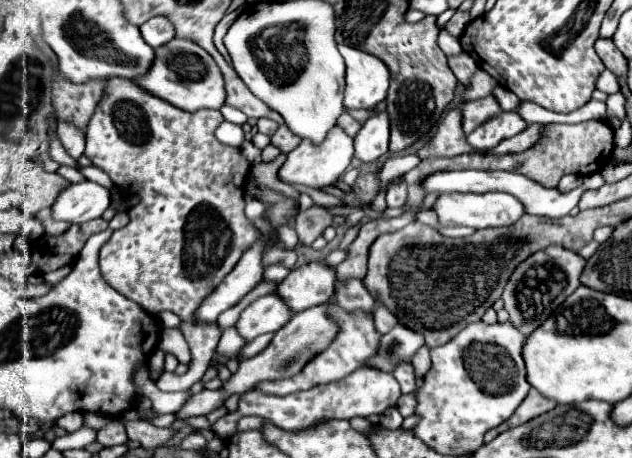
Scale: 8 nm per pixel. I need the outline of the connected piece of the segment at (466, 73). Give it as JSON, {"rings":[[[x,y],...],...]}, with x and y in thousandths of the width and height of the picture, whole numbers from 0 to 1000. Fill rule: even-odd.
{"rings":[[[733,114],[733,118],[726,118],[726,122],[714,122],[714,127],[710,127],[710,144],[714,144],[714,153],[720,157],[720,166],[726,170],[726,179],[742,192],[745,166],[748,166],[752,153],[755,153],[755,135],[752,135],[742,118]]]}

